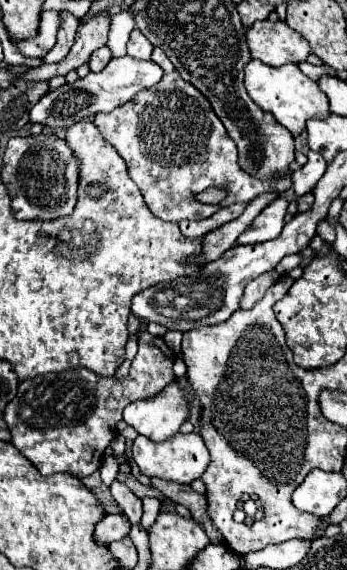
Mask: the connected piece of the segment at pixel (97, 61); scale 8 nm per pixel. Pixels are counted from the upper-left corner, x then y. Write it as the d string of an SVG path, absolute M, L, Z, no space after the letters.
M101 46L101 50L97 48L97 50L91 54L89 66L91 66L93 72L97 72L97 70L103 70L109 60L111 60L111 50L109 50L109 46Z

